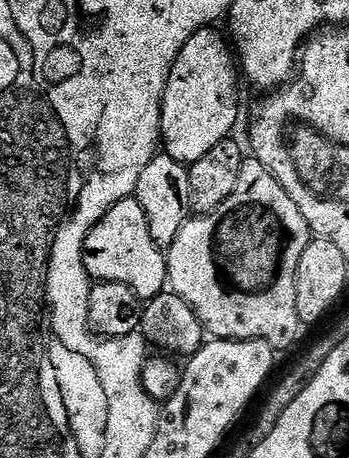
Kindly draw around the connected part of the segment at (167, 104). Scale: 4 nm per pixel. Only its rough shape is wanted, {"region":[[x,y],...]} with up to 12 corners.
{"region":[[216,27],[179,50],[164,155],[199,162],[237,124],[235,52]]}

